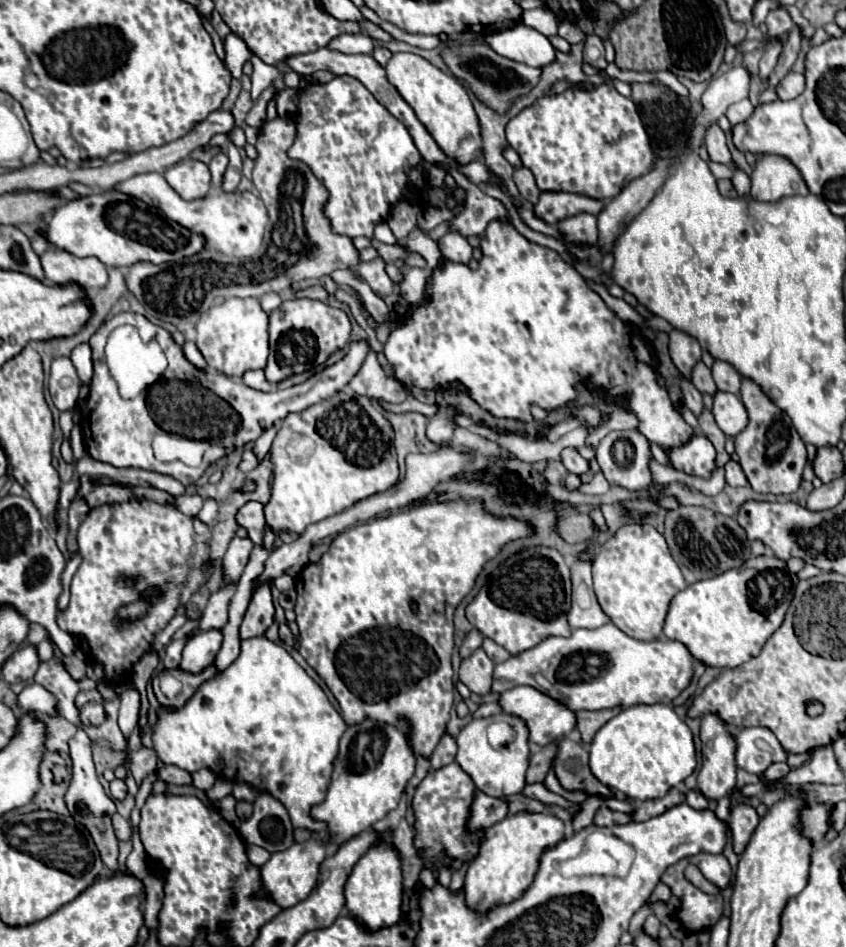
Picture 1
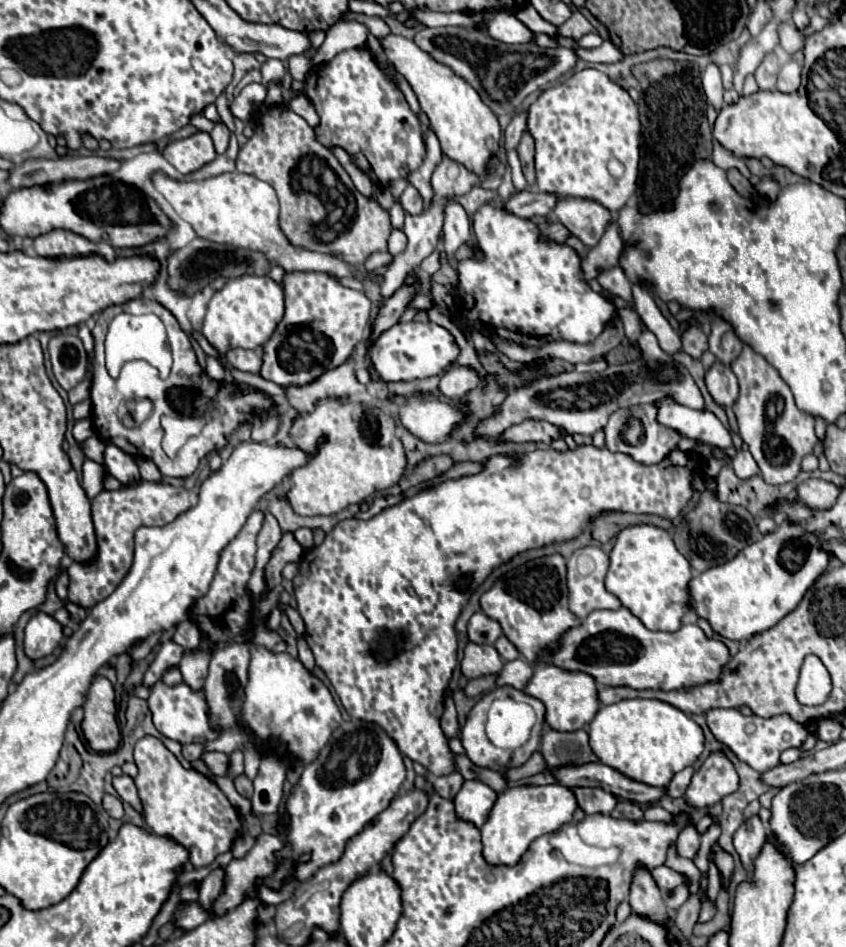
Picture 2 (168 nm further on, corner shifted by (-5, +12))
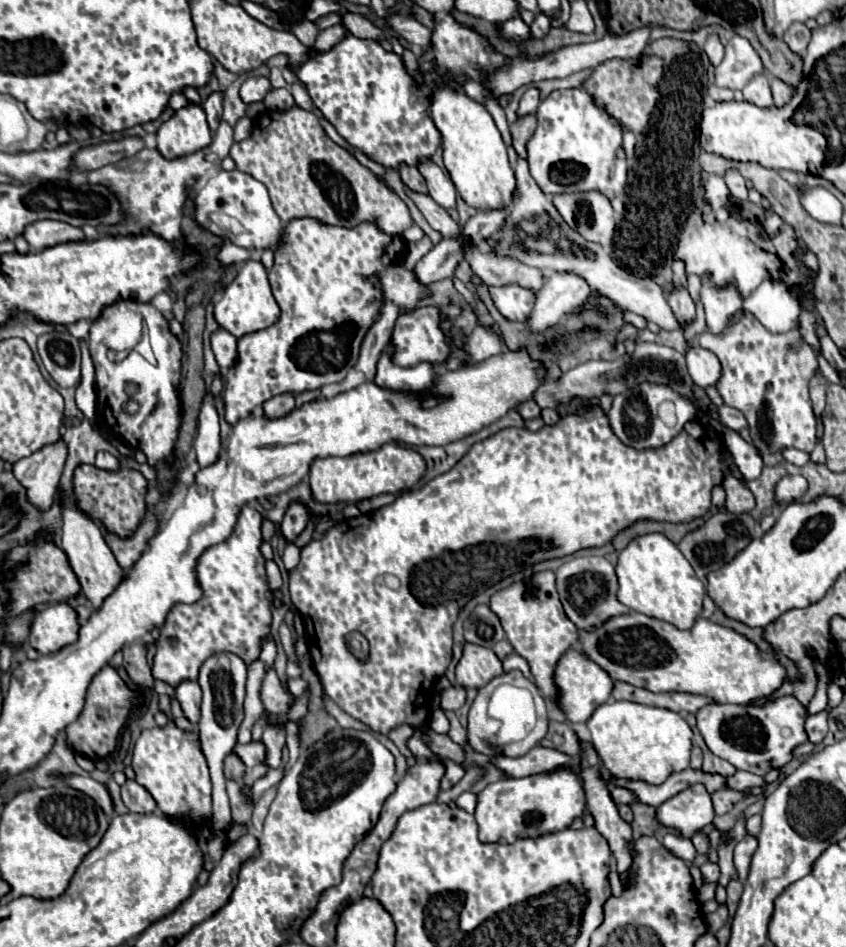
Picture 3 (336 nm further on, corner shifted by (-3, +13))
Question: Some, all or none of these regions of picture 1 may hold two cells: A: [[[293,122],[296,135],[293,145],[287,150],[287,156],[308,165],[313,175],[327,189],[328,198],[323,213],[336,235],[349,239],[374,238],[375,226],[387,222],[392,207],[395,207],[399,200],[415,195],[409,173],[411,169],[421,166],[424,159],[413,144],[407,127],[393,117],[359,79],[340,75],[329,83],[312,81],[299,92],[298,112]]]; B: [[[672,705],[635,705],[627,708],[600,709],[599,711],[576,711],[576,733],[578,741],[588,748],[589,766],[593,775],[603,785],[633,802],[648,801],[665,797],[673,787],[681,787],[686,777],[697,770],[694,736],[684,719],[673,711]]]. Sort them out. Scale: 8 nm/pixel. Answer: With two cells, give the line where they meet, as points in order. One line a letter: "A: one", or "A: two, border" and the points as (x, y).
A: one
B: two, border (621, 709), (593, 735), (588, 748)

